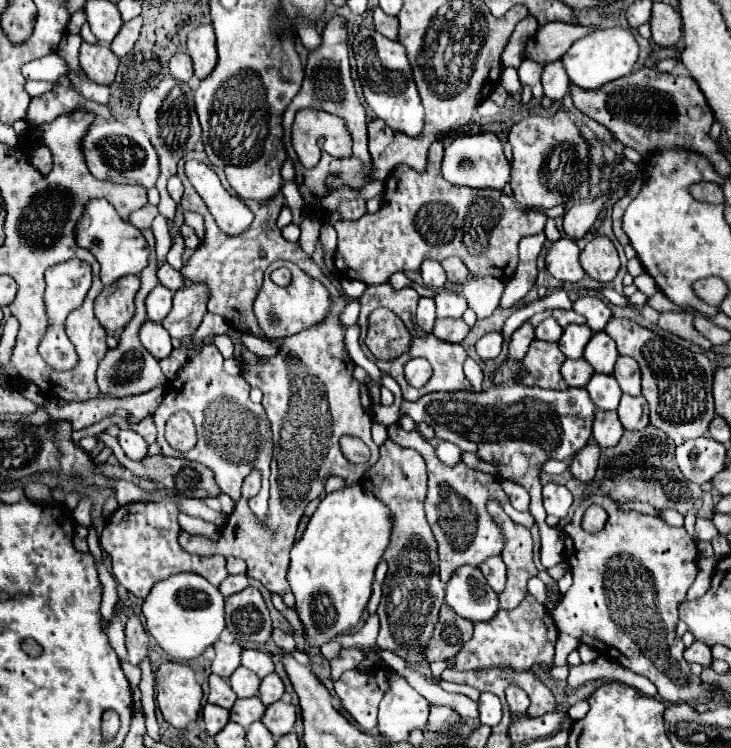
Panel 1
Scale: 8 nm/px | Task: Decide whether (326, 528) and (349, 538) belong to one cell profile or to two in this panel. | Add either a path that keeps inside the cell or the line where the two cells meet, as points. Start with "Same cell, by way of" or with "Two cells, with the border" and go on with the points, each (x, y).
Same cell, by way of (343, 525)

